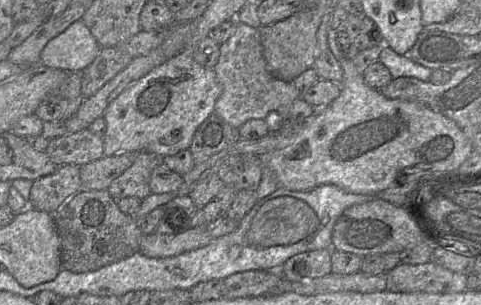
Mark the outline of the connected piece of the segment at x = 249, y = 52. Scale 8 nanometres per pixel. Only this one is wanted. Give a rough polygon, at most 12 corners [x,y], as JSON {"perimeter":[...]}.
{"perimeter":[[236,21],[213,69],[214,113],[235,128],[288,119],[301,97],[269,71],[260,30]]}

